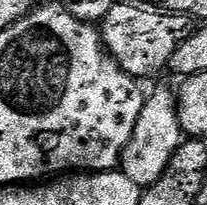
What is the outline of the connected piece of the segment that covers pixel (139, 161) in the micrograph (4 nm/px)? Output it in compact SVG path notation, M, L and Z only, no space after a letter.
M160 86L153 94L151 91L147 95L142 116L138 116L138 124L134 128L134 136L130 136L130 144L126 144L124 154L120 158L119 169L130 180L134 180L136 186L150 187L168 171L168 166L179 150L181 141L177 95Z

